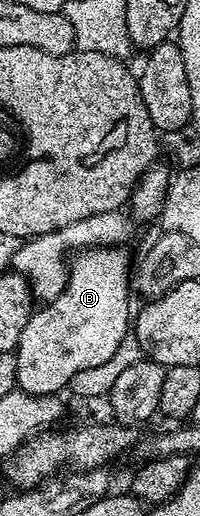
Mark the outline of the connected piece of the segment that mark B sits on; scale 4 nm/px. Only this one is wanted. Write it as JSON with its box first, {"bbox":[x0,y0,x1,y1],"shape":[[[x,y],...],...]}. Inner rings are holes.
{"bbox":[16,245,131,395],"shape":[[[98,245],[80,250],[68,262],[69,282],[57,298],[42,304],[31,316],[23,335],[19,335],[16,347],[17,384],[31,395],[57,395],[61,388],[76,382],[87,370],[107,363],[118,350],[125,336],[131,333],[131,320],[128,317],[127,305],[131,290],[131,265],[124,248],[116,245]]]}

